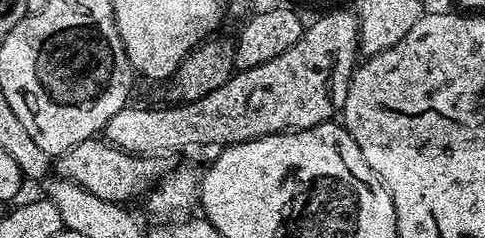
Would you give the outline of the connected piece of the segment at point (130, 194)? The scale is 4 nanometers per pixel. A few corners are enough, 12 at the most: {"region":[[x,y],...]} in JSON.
{"region":[[96,136],[53,170],[127,204],[168,173],[163,156],[126,154]]}

